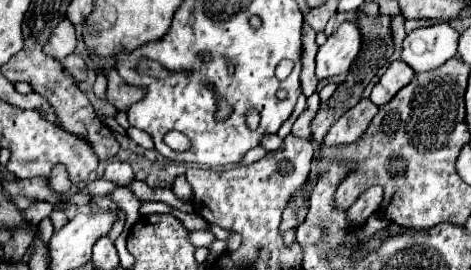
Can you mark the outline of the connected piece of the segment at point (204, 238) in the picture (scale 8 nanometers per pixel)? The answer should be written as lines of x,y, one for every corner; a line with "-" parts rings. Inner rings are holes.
192,231
189,234
189,241
196,247
209,247
216,240
209,231

